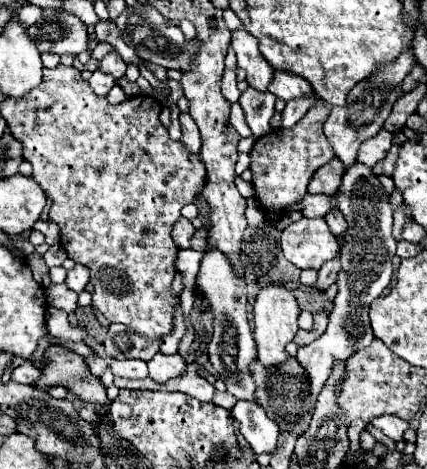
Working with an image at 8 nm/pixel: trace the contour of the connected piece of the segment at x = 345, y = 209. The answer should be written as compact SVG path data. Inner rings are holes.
M358 163L348 167L344 173L340 193L338 193L338 209L344 213L348 221L348 231L344 235L344 247L340 253L342 271L338 273L338 295L334 299L334 309L330 313L326 333L314 343L300 347L296 359L308 371L310 387L312 387L312 407L316 403L316 395L326 383L334 359L348 359L356 351L368 347L374 339L368 319L370 303L380 297L380 293L390 285L392 279L392 257L396 253L396 241L392 237L392 207L388 203L388 193L380 191L360 191L358 185Z

